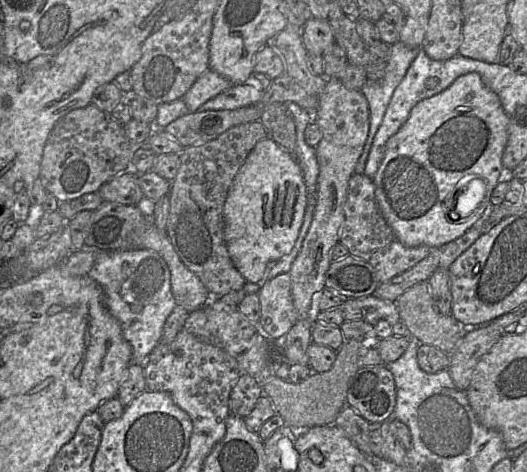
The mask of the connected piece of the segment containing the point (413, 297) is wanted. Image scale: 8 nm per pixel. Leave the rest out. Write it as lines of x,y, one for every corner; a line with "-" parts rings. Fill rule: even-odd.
420,282
406,290
396,301
400,322
407,327
407,335
420,344
434,346
446,354
451,354
459,344
463,328
450,315
442,315
434,307
430,288
427,282

